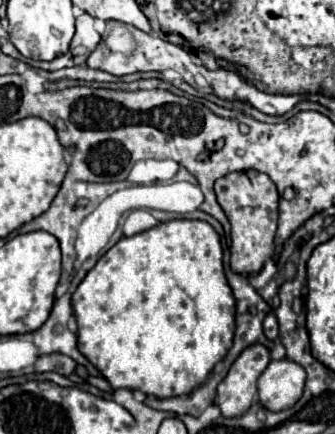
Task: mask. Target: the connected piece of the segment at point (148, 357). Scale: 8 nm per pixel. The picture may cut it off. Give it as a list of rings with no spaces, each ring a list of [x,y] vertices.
[[[173,219],[167,223],[159,223],[157,227],[137,233],[133,237],[121,237],[99,261],[97,265],[85,275],[81,285],[71,297],[73,313],[79,325],[77,331],[77,345],[79,351],[101,371],[101,375],[111,383],[113,389],[137,389],[145,395],[155,397],[177,397],[183,393],[191,393],[191,389],[199,387],[211,373],[211,369],[227,355],[227,351],[233,345],[233,333],[235,333],[235,297],[231,293],[231,287],[227,285],[225,273],[223,273],[223,253],[221,253],[221,241],[217,231],[205,223],[205,221],[189,221],[189,219]]]

